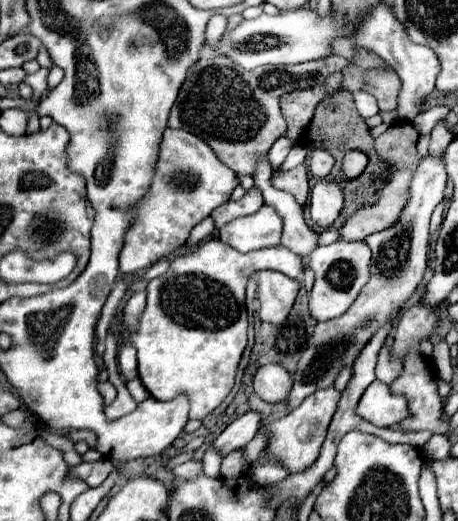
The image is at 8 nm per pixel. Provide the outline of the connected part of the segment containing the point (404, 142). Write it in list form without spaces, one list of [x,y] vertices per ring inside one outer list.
[[[394,123],[394,125],[390,125],[380,137],[374,139],[374,149],[376,149],[376,153],[380,155],[380,159],[382,159],[384,163],[388,163],[388,167],[390,167],[390,177],[384,181],[384,185],[382,185],[382,187],[378,189],[378,193],[374,195],[374,203],[360,207],[360,211],[356,211],[356,213],[338,229],[342,241],[366,239],[368,235],[390,227],[390,225],[398,219],[398,215],[400,215],[400,211],[402,211],[402,207],[404,207],[406,195],[408,195],[410,179],[412,179],[412,175],[414,175],[414,171],[416,171],[416,167],[418,167],[418,163],[420,163],[420,157],[418,157],[418,153],[416,153],[416,141],[418,141],[418,137],[420,137],[420,135],[418,135],[416,129],[412,127],[412,123]]]

